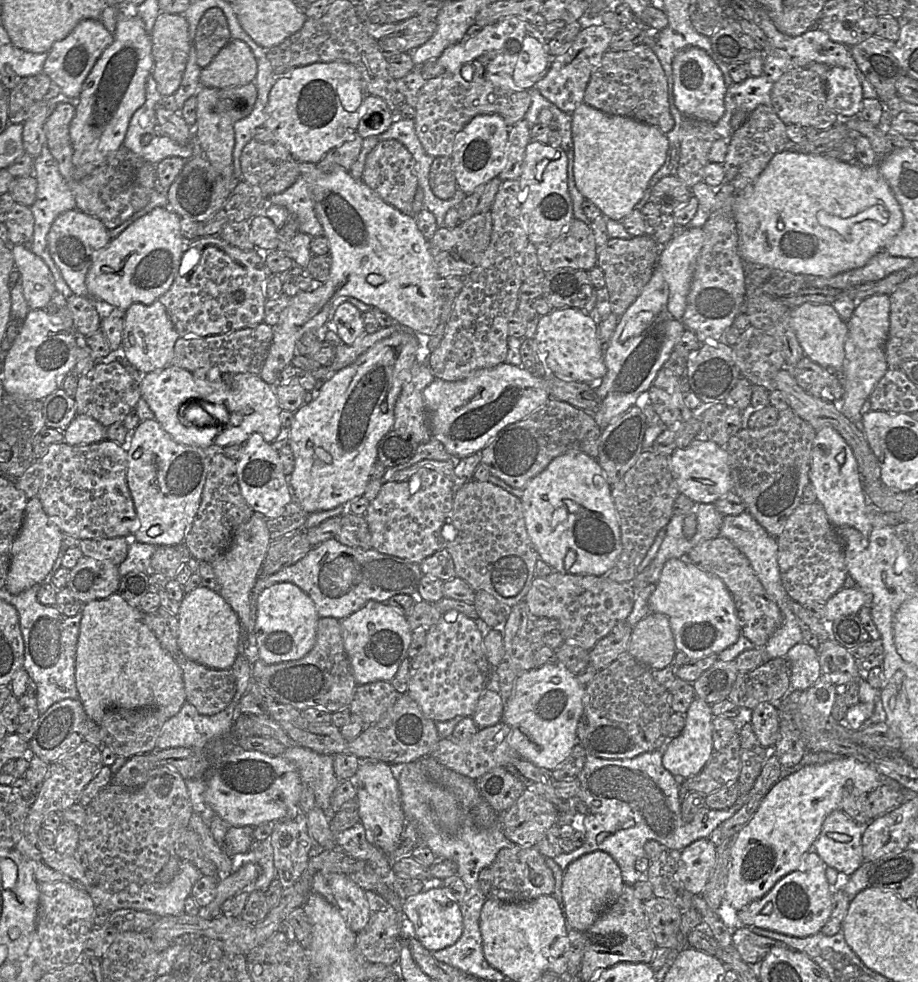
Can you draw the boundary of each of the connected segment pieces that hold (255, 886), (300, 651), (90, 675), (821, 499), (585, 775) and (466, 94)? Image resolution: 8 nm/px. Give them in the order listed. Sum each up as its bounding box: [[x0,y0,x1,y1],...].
[[232,838,276,893],[255,582,319,664],[75,593,187,725],[809,427,885,537],[554,749,747,885],[414,61,531,157]]

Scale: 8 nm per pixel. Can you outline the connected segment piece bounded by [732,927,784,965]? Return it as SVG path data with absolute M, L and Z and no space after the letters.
M741 927L732 933L733 946L741 959L749 965L757 965L776 945L784 945L771 938L758 935L748 927Z

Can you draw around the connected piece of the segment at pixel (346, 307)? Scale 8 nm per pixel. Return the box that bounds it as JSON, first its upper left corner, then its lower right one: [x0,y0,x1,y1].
[327,301,366,345]

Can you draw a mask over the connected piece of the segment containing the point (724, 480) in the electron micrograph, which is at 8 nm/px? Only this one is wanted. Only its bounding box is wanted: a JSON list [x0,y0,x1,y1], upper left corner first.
[669,436,733,504]

